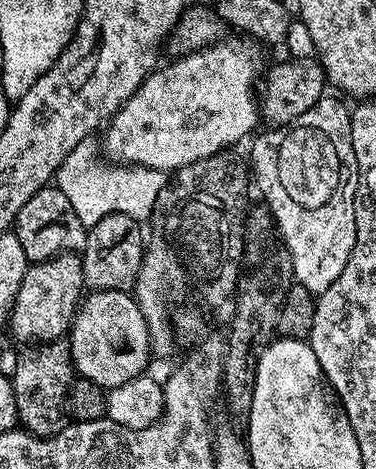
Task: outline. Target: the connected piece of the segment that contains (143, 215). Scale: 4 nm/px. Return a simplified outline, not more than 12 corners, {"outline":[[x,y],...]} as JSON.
{"outline":[[91,138],[55,186],[81,228],[122,213],[148,221],[165,172],[103,163]]}

